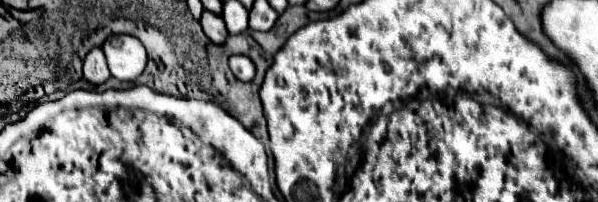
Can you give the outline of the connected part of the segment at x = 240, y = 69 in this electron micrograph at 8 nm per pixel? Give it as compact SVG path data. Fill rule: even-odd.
M233 55L229 59L229 67L233 71L233 75L239 79L239 81L251 81L255 71L253 71L253 61L245 55Z

